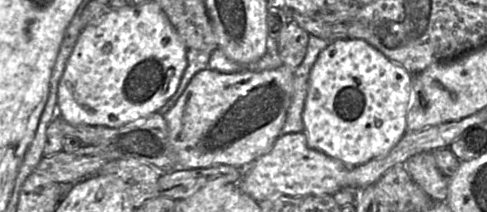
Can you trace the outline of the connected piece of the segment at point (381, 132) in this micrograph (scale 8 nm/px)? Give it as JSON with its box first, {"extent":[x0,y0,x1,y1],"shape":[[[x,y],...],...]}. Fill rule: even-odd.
{"extent":[302,38,412,167],"shape":[[[357,38],[330,42],[309,76],[302,114],[309,147],[347,167],[384,156],[406,134],[412,85],[408,71],[368,42]]]}

